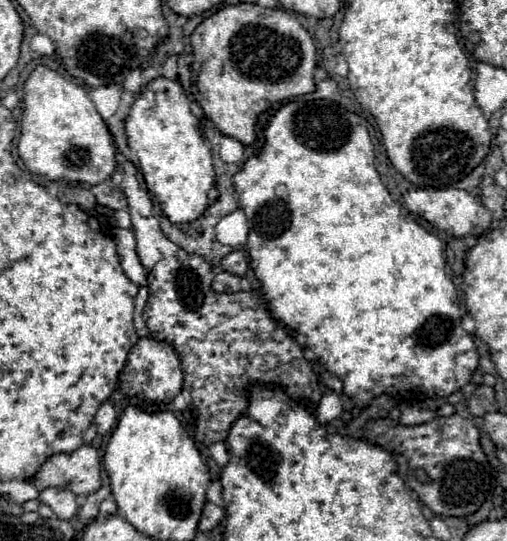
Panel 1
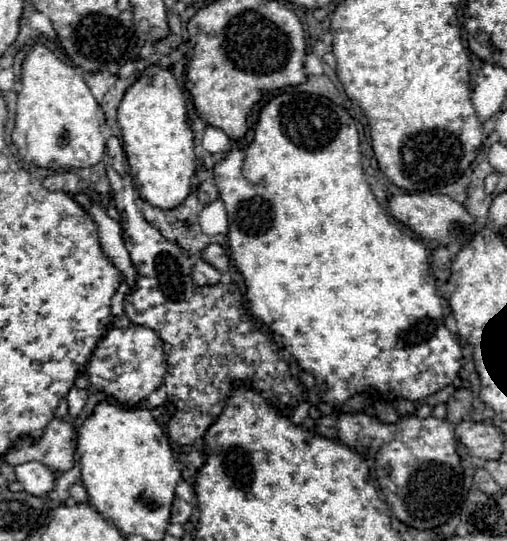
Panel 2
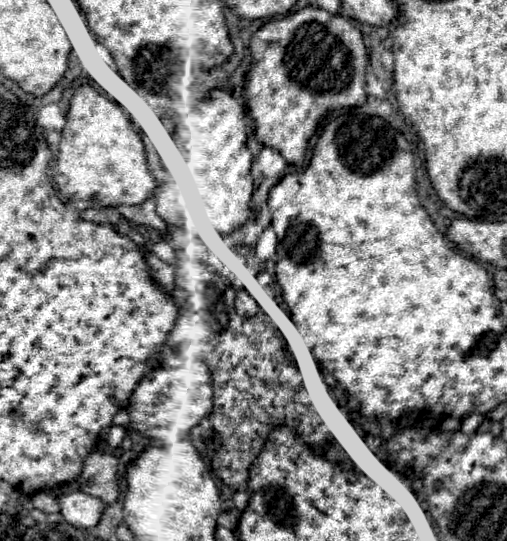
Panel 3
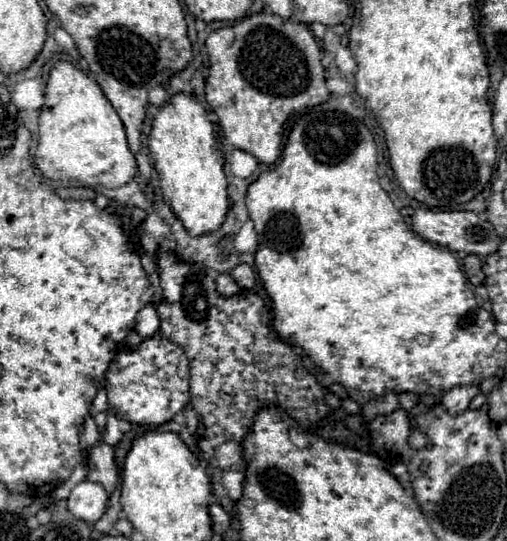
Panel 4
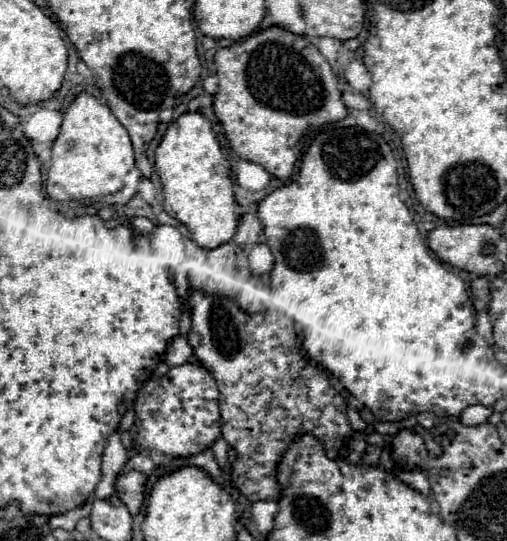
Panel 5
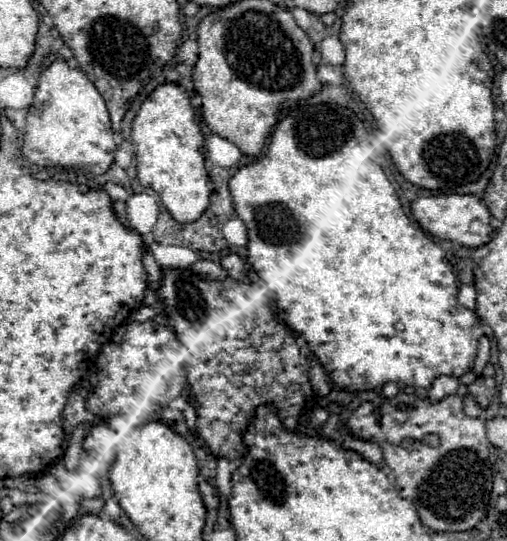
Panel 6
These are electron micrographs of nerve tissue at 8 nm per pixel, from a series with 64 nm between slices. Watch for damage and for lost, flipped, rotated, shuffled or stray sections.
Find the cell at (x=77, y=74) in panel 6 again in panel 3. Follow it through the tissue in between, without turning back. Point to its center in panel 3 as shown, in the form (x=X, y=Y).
(x=102, y=160)

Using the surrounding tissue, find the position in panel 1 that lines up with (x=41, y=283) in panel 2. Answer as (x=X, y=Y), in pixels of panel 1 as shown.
(x=67, y=299)

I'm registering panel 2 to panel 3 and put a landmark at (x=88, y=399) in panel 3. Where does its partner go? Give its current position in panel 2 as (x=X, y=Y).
(x=48, y=364)

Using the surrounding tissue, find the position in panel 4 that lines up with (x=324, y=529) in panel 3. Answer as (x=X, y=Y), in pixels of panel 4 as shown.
(x=325, y=502)

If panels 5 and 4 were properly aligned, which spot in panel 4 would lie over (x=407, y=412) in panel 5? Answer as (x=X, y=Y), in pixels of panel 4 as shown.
(x=390, y=393)

